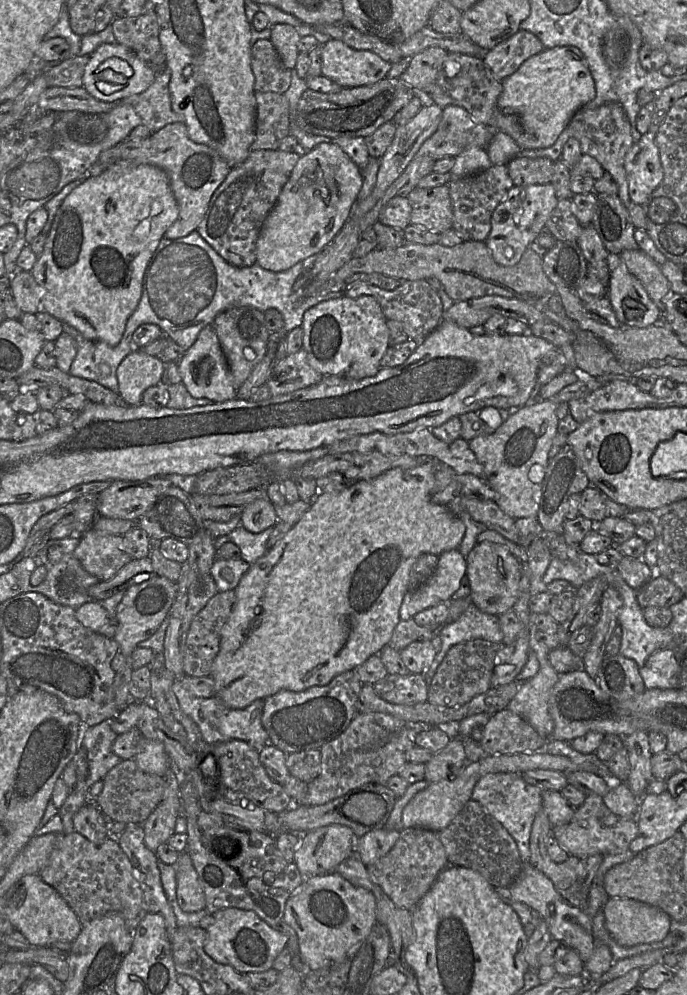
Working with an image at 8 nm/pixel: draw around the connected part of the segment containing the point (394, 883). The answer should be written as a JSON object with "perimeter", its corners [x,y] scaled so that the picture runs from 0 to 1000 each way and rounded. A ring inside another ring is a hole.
{"perimeter":[[[594,832],[582,835],[571,853],[547,866],[534,870],[540,885],[555,892],[572,909],[591,915],[601,915],[626,894],[639,877],[652,870],[648,852],[638,836]]]}

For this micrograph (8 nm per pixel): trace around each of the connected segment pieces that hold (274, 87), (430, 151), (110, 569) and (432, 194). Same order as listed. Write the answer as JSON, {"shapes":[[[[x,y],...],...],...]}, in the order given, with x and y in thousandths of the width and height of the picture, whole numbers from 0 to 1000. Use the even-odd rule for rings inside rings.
{"shapes":[[[[393,39],[374,40],[364,53],[371,91],[415,93],[424,83],[424,70],[412,64]]],[[[655,106],[645,109],[636,131],[613,146],[606,156],[620,156],[632,162],[662,159],[684,147],[707,149],[721,132],[693,124],[675,109]]],[[[131,531],[108,553],[121,572],[146,585],[160,583],[192,561],[179,553],[178,539],[146,537]]],[[[652,186],[603,189],[591,196],[597,207],[597,225],[636,235],[659,227],[658,204]]]]}

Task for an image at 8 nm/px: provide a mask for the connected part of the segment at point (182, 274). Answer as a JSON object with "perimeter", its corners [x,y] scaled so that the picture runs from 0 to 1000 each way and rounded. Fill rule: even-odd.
{"perimeter":[[[287,232],[256,240],[236,239],[229,247],[220,261],[210,274],[207,283],[207,295],[202,305],[185,322],[176,343],[169,348],[160,348],[153,344],[134,343],[122,340],[119,336],[103,327],[89,324],[93,334],[100,336],[111,344],[112,356],[102,369],[103,378],[137,383],[147,388],[173,395],[172,383],[169,378],[170,370],[178,362],[195,351],[192,337],[207,326],[226,326],[237,334],[237,338],[253,343],[266,353],[277,350],[287,341],[291,333],[306,327],[313,319],[325,313],[344,309],[365,309],[380,314],[399,310],[405,312],[410,319],[412,331],[421,334],[426,330],[438,329],[443,315],[453,309],[466,304],[502,297],[501,290],[482,291],[475,295],[459,298],[445,298],[443,288],[426,293],[425,287],[434,277],[445,271],[447,263],[437,262],[419,271],[410,273],[394,273],[383,270],[374,264],[362,268],[341,268],[330,264],[293,237]],[[146,366],[159,367],[160,376],[151,378],[146,374]]]}

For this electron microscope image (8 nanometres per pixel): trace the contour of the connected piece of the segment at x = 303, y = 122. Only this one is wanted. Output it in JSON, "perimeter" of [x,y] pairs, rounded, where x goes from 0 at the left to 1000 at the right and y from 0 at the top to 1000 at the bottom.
{"perimeter":[[[565,78],[530,86],[501,87],[492,92],[470,93],[447,88],[440,94],[428,115],[428,124],[450,135],[479,139],[531,139],[574,117],[606,94],[604,90],[581,78]]]}

